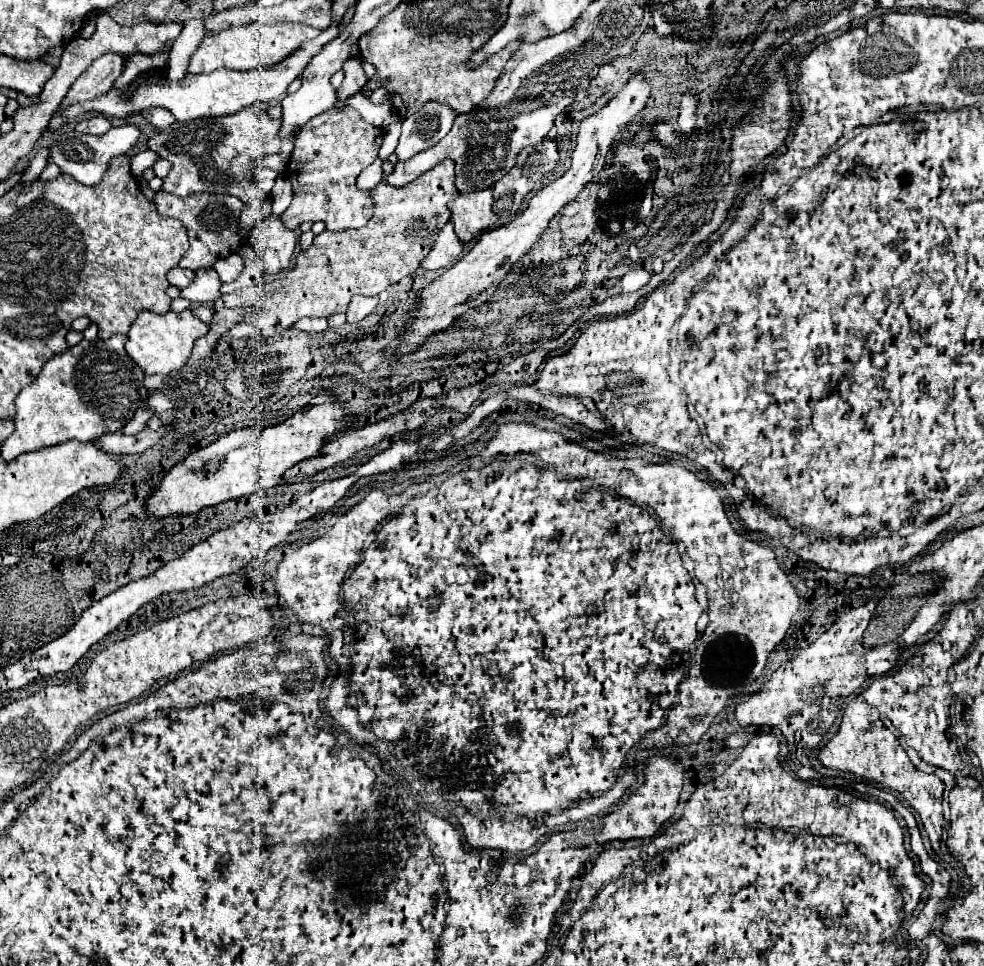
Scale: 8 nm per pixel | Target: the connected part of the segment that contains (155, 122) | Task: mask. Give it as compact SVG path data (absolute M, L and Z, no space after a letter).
M148 108L148 110L142 110L140 114L142 114L152 126L156 126L156 128L160 128L160 130L172 126L174 120L176 120L176 118L174 118L170 112L166 112L164 108Z

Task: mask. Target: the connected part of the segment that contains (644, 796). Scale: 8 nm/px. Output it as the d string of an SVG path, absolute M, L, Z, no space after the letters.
M654 756L654 758L650 758L648 760L648 766L646 766L646 770L644 770L644 774L646 774L646 782L640 786L640 788L636 788L636 790L632 790L630 794L628 794L628 798L626 798L626 816L628 816L628 822L630 822L630 826L634 824L634 818L632 816L636 816L636 838L630 839L627 841L620 841L617 844L617 847L620 843L620 848L630 848L636 847L639 845L643 845L649 843L650 841L644 841L650 839L650 836L654 836L656 832L658 832L658 828L668 820L668 818L672 818L674 816L674 812L676 812L676 806L678 806L678 794L680 794L680 790L682 790L682 766L674 760L674 758L664 758L664 756Z

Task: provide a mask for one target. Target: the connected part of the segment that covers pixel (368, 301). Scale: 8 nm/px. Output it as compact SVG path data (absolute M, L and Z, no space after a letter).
M354 296L348 304L348 310L346 310L346 320L348 324L354 324L354 322L360 322L362 318L366 318L378 304L378 296Z

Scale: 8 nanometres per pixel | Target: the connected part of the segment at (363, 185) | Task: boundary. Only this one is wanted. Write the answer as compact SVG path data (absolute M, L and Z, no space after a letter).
M376 160L372 166L368 166L358 178L356 178L356 188L360 190L370 190L382 180L382 160Z

